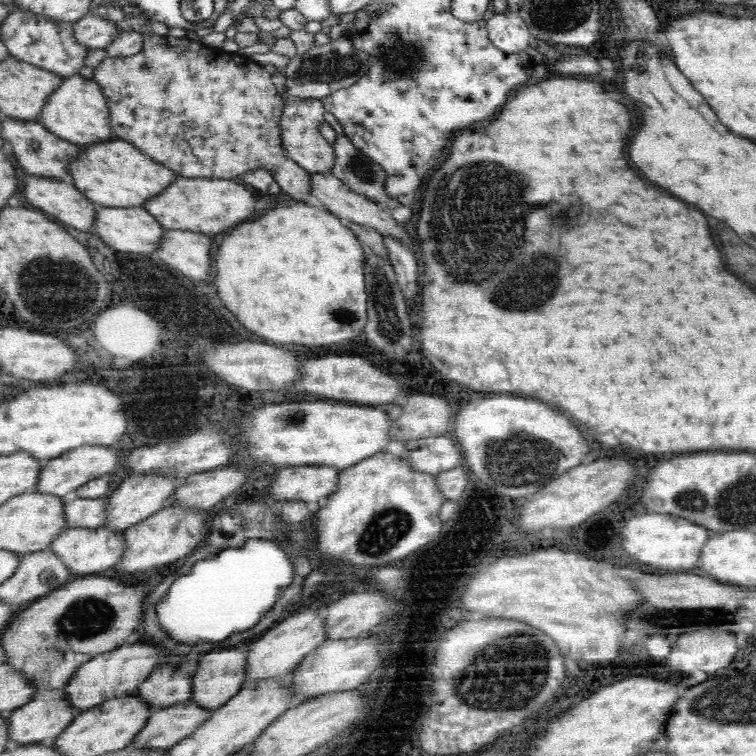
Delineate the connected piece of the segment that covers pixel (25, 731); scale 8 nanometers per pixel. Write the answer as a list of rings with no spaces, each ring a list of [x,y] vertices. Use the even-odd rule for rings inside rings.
[[[64,689],[52,691],[35,690],[34,697],[12,713],[6,719],[6,737],[8,737],[7,742],[10,747],[50,743],[57,736],[60,736],[61,732],[64,732],[75,716],[74,710],[64,699]]]

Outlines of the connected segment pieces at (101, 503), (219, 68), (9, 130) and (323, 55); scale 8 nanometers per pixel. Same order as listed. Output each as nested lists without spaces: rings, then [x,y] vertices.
[[[69,497],[63,500],[65,528],[95,529],[102,527],[106,498],[85,499]]]
[[[140,34],[142,34],[144,39],[143,51],[140,52],[140,54],[127,57],[108,56],[96,67],[94,73],[94,78],[104,87],[104,93],[106,93],[106,97],[108,97],[108,101],[112,101],[111,125],[120,139],[135,145],[142,153],[147,153],[158,162],[170,166],[179,176],[189,179],[232,180],[240,178],[245,172],[254,168],[267,168],[275,172],[276,181],[281,186],[283,192],[295,198],[296,201],[301,201],[307,205],[329,211],[329,208],[325,204],[322,204],[322,201],[317,196],[313,196],[313,175],[284,154],[285,150],[280,142],[282,142],[281,121],[285,107],[283,99],[280,97],[274,84],[272,84],[272,73],[265,70],[264,66],[253,61],[247,53],[242,51],[228,53],[223,49],[213,49],[204,46],[197,38],[189,35],[178,38],[172,37],[171,35]]]
[[[6,120],[2,124],[2,136],[8,138],[10,142],[14,142],[16,160],[20,162],[20,166],[28,174],[44,176],[44,178],[56,178],[56,181],[75,186],[76,179],[72,176],[71,164],[82,154],[80,146],[60,138],[41,122],[34,121],[28,121],[24,124],[24,122],[16,122],[16,120]]]
[[[339,33],[336,40],[317,46],[302,56],[294,56],[289,65],[284,68],[288,93],[302,99],[328,98],[330,94],[336,94],[340,90],[354,87],[359,80],[372,70],[372,52],[358,50],[354,43]]]

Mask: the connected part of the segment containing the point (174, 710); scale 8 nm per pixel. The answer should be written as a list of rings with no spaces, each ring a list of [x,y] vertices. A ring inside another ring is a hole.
[[[190,702],[153,710],[144,727],[136,733],[126,749],[167,751],[184,736],[192,734],[194,729],[210,717],[210,713]]]

